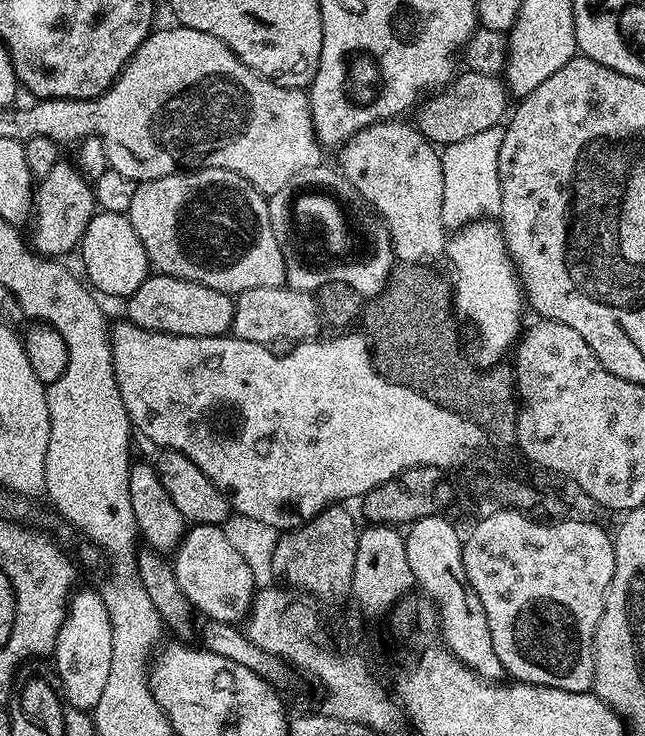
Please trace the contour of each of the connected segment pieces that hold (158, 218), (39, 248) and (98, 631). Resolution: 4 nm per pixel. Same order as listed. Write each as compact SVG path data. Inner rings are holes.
M221 168L177 170L173 176L137 183L134 199L127 212L134 234L142 238L142 246L148 255L149 265L157 273L174 278L186 278L214 290L239 294L246 290L258 290L258 286L283 288L286 284L285 249L280 248L281 237L270 236L276 232L270 222L267 199L238 174Z
M61 158L50 170L48 176L43 177L34 188L34 211L30 221L32 233L27 233L26 240L33 252L47 256L49 258L64 258L67 252L75 253L80 247L80 240L86 234L86 226L90 226L93 216L98 209L96 206L96 196L92 193L92 184L80 175L80 169L75 163Z
M99 591L79 592L69 599L62 630L58 630L54 649L56 676L60 679L58 688L66 703L75 708L95 710L110 674L110 614L106 614Z

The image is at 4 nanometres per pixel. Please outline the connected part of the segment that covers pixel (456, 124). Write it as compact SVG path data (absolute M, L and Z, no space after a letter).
M471 70L465 73L457 75L451 84L425 99L415 113L415 127L424 135L432 134L430 139L437 146L460 142L463 138L481 133L482 130L497 127L507 115L506 106L510 96L503 79L497 75L486 75Z

